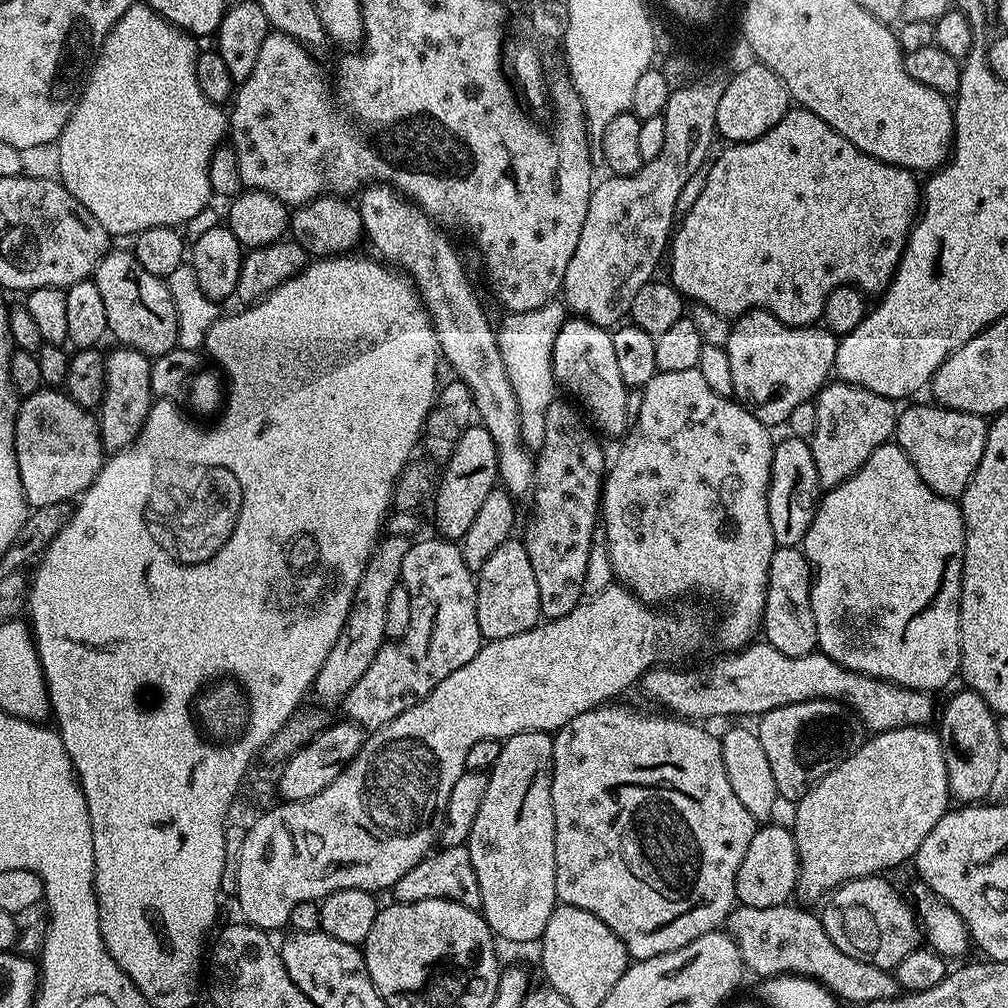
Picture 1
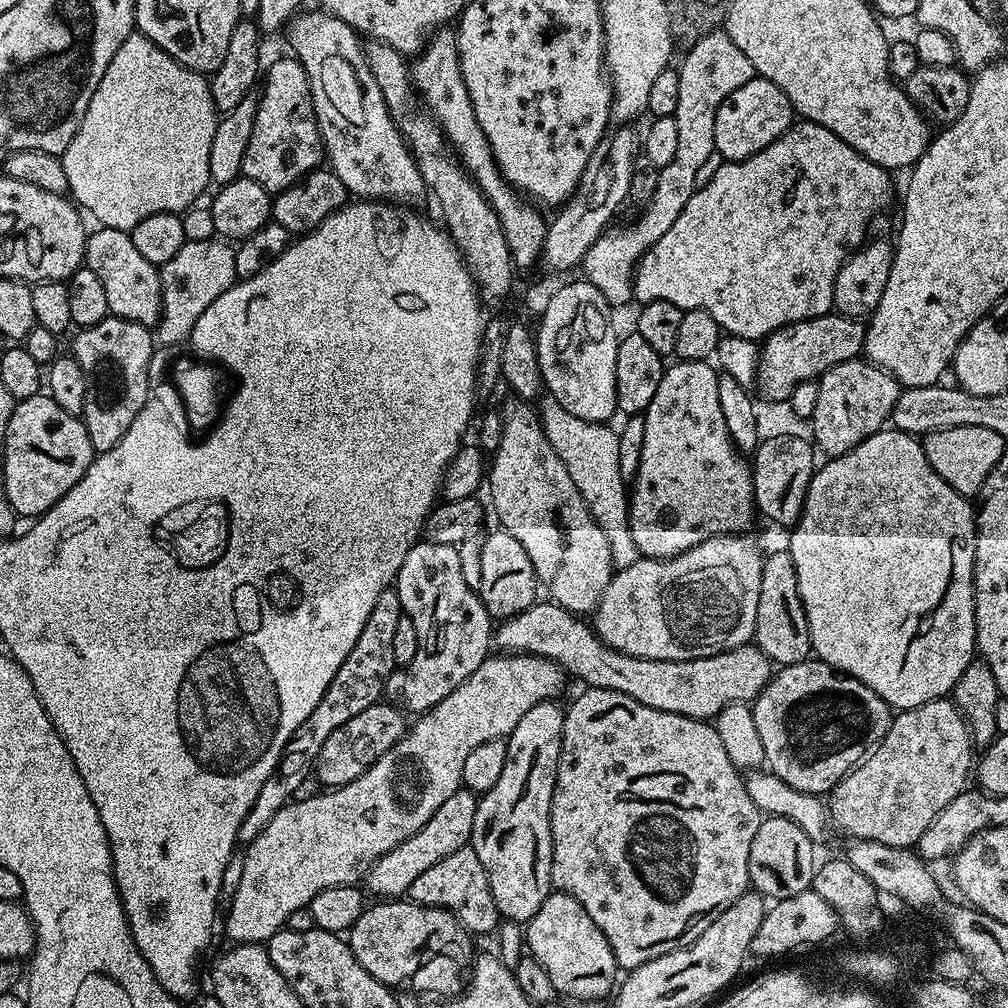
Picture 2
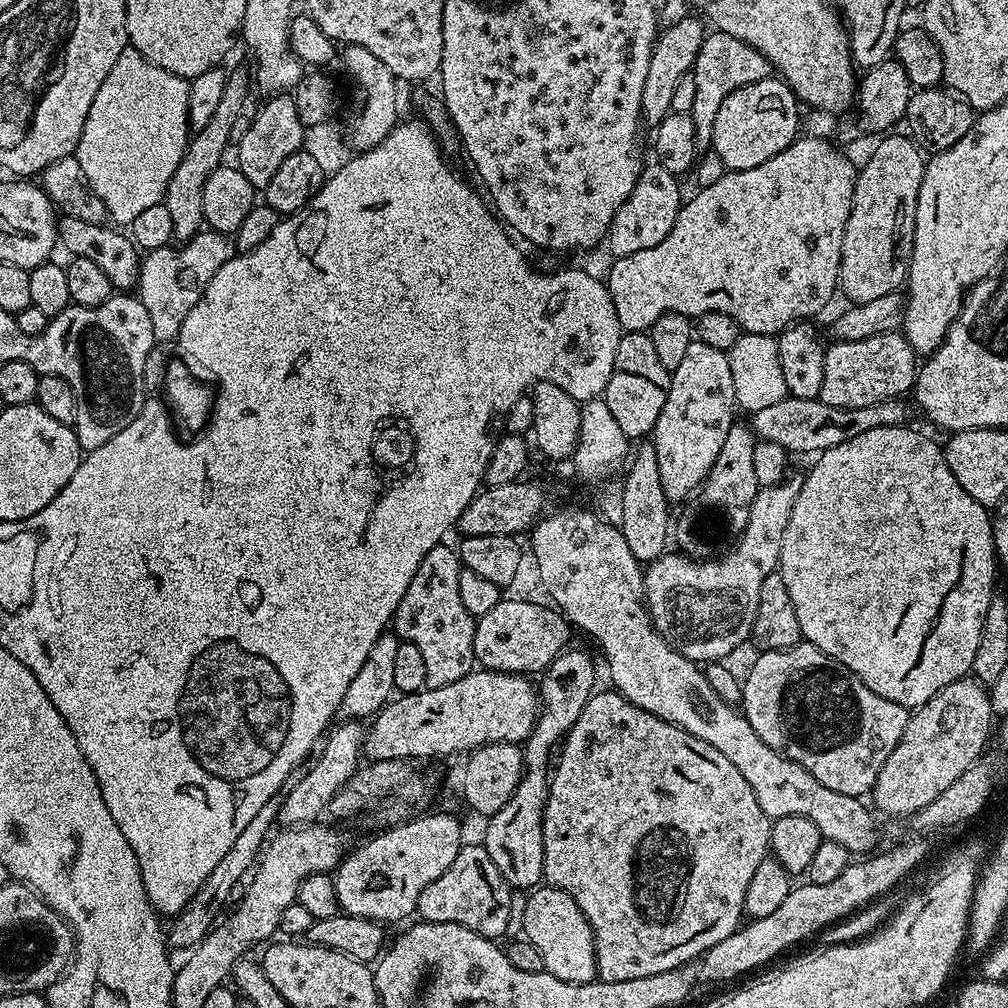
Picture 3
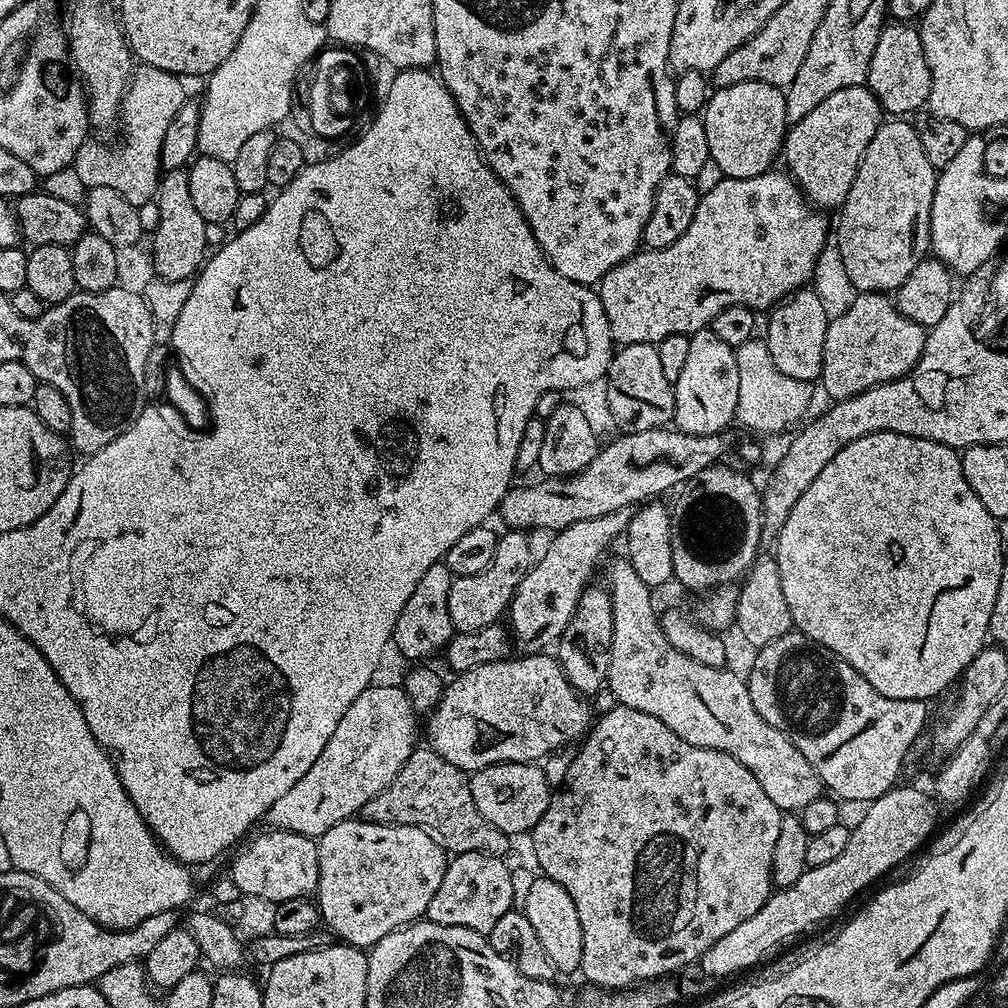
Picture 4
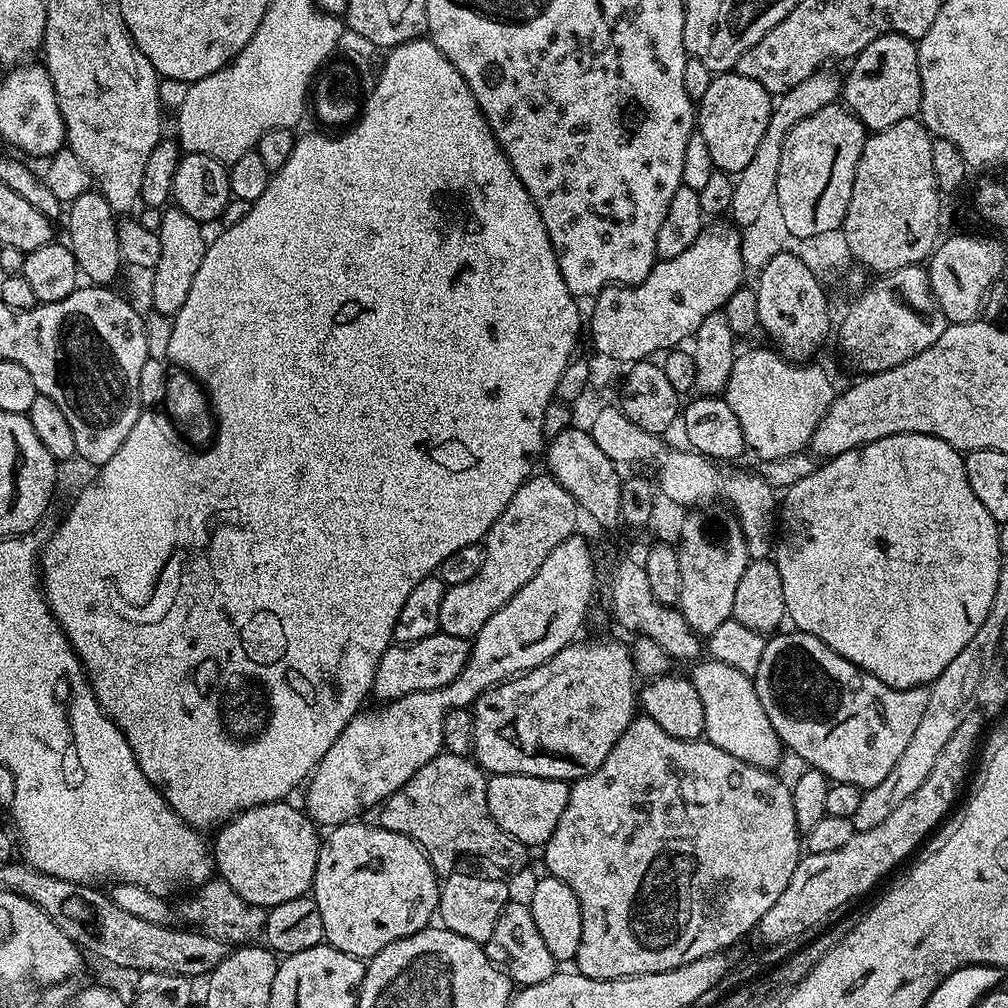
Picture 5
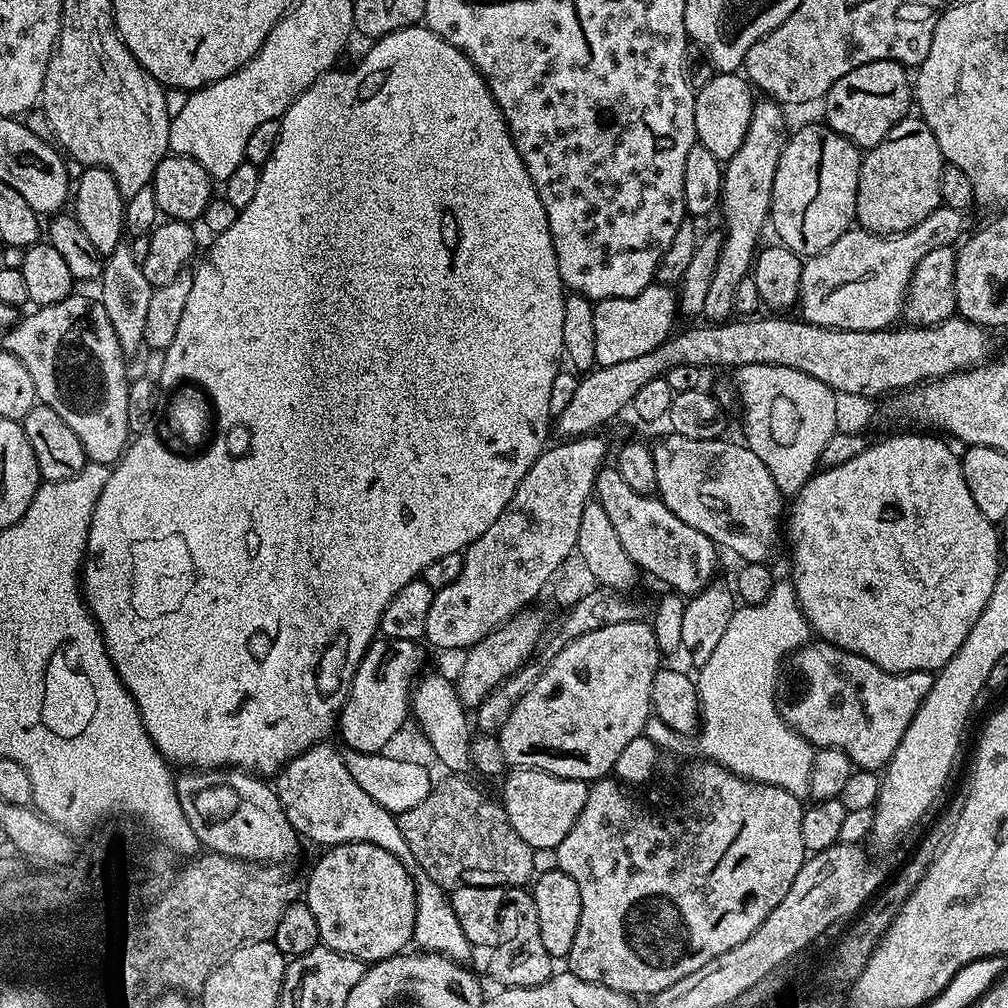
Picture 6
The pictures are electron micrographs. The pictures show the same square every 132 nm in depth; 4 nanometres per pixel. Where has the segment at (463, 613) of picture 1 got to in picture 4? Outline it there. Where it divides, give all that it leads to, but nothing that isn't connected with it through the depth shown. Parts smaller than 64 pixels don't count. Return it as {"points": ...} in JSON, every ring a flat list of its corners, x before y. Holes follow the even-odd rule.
{"points":[[444,563,430,566,418,586,414,586,414,594,406,598,406,606,402,606,402,614,398,614,398,622,392,631,391,643,412,662,420,662,423,656,432,656,435,652,443,653,453,638,454,629,450,622,450,586,454,577,452,571]]}

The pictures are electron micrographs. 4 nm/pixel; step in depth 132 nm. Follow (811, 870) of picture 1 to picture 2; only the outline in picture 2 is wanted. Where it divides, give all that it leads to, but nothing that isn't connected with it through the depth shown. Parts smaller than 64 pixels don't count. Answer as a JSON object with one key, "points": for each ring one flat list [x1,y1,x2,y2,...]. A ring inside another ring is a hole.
{"points":[[941,698,931,700,917,708,906,708,897,711,892,718,892,725,889,726,888,732,882,737,879,744,852,769,847,772,838,783,833,786,830,795,827,797,828,814,833,825,836,824,842,831,852,840,869,840,870,842,882,842,889,844,895,848,912,848,918,842,918,838,922,838,922,834,926,834,926,826,930,826,930,822,934,822,934,818,938,818,938,814,942,814,942,810,946,810,946,806,950,806,950,802,954,802,954,798,958,798,958,794,965,791,964,784,970,780,970,773,974,768,974,756,972,760,972,751,974,745,972,736,968,732,968,724,964,721,964,715,956,708,951,699]]}

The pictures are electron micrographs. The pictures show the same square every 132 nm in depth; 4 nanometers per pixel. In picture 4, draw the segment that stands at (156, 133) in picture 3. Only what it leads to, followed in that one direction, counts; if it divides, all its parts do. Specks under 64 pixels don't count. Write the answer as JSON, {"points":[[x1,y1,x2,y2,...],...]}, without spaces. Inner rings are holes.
{"points":[[140,64,133,71,124,92,124,100,120,103,119,123,124,124,124,141,120,148,111,148,108,144,84,143,74,161,77,178,88,184,89,189,110,188,131,204,139,206,149,203,160,186,162,138,166,138,170,121,174,114,178,114,178,110,182,110,186,99,184,84,185,81,173,72]]}

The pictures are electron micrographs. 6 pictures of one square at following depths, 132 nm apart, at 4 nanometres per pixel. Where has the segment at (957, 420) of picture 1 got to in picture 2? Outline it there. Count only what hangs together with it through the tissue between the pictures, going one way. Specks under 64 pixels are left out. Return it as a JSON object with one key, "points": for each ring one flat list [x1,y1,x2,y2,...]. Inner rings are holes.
{"points":[[954,426,952,429,938,429,923,437,924,453,930,466,938,470,942,477,958,494,972,498,984,487,986,478,994,466,998,466,998,458,1006,450,1006,441,1000,434,981,426]]}

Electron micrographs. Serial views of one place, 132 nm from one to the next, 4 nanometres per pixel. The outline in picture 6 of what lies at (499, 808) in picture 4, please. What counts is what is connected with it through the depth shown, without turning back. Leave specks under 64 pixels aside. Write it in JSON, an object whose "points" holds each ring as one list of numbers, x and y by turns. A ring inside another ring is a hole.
{"points":[[513,767,511,771,503,777,502,799,502,807,510,826,514,826,519,837,533,849,557,848,562,838,570,834,570,826,578,822,578,814,582,814,582,806,586,806,589,785,582,780,562,778,537,768]]}

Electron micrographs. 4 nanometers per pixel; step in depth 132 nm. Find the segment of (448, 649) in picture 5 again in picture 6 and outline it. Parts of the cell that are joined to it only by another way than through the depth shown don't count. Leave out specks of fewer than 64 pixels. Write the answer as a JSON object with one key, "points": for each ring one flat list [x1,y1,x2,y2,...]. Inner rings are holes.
{"points":[[389,636,372,641,354,674,354,682,338,717,338,736,340,732,349,749,381,753,404,720,409,719,410,697,418,677,425,671,423,647,423,643,415,640,399,640]]}

